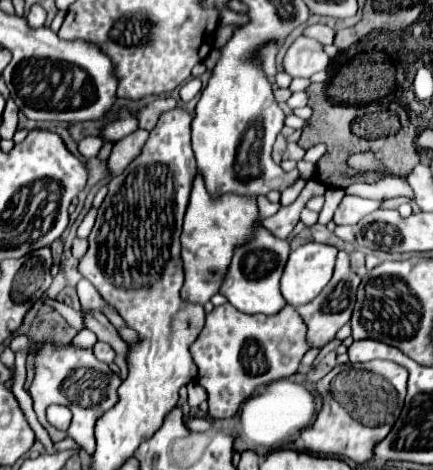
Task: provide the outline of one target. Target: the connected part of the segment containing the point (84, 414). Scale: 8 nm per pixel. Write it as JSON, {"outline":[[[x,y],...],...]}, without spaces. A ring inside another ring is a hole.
{"outline":[[[46,345],[42,353],[36,357],[36,377],[30,385],[30,395],[34,401],[34,411],[38,415],[38,421],[42,427],[48,431],[50,439],[62,441],[64,437],[72,437],[86,453],[94,453],[96,441],[94,441],[94,423],[98,417],[102,417],[108,409],[112,409],[120,397],[118,397],[118,387],[120,387],[120,377],[102,361],[98,361],[92,353],[92,349],[74,349],[72,345],[66,347],[52,347]],[[58,403],[66,405],[72,411],[72,423],[70,429],[58,431],[46,421],[46,407]]]}

